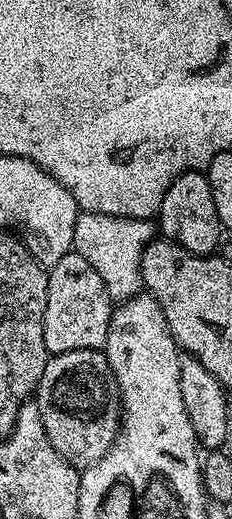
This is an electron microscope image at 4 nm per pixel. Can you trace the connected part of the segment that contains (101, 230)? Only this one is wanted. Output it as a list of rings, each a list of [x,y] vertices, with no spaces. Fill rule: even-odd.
[[[79,212],[73,252],[84,255],[108,291],[111,302],[121,303],[143,290],[142,253],[156,237],[156,225],[145,217],[121,217],[107,213]]]

